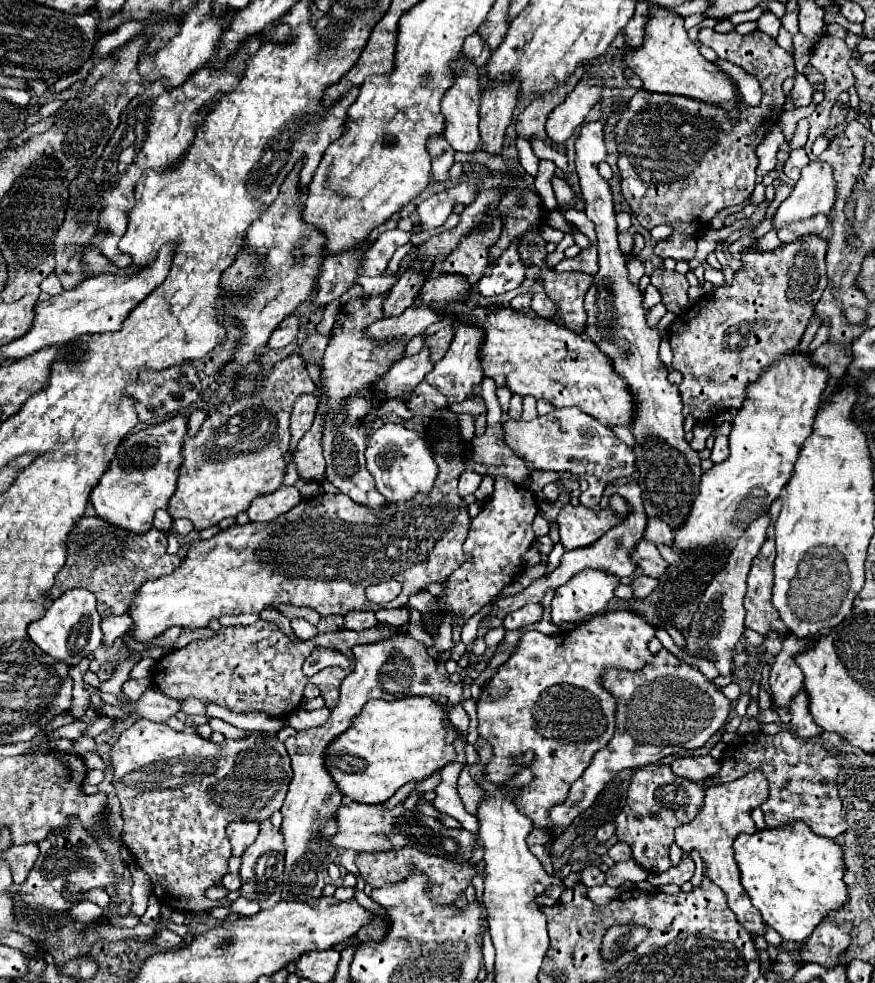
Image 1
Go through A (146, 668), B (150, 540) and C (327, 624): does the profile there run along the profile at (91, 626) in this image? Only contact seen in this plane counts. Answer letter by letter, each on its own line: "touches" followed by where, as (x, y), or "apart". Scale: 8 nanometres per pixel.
A: apart
B: touches (84, 589)
C: apart

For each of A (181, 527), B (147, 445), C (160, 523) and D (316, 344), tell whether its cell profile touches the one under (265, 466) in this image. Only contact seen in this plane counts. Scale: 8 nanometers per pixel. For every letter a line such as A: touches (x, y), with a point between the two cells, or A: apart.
A: touches (186, 519)
B: touches (179, 472)
C: touches (169, 514)
D: touches (301, 356)

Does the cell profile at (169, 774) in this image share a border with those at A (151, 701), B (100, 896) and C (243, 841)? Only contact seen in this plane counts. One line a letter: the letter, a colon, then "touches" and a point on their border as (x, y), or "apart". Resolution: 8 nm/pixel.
A: touches (152, 720)
B: apart
C: touches (235, 821)

